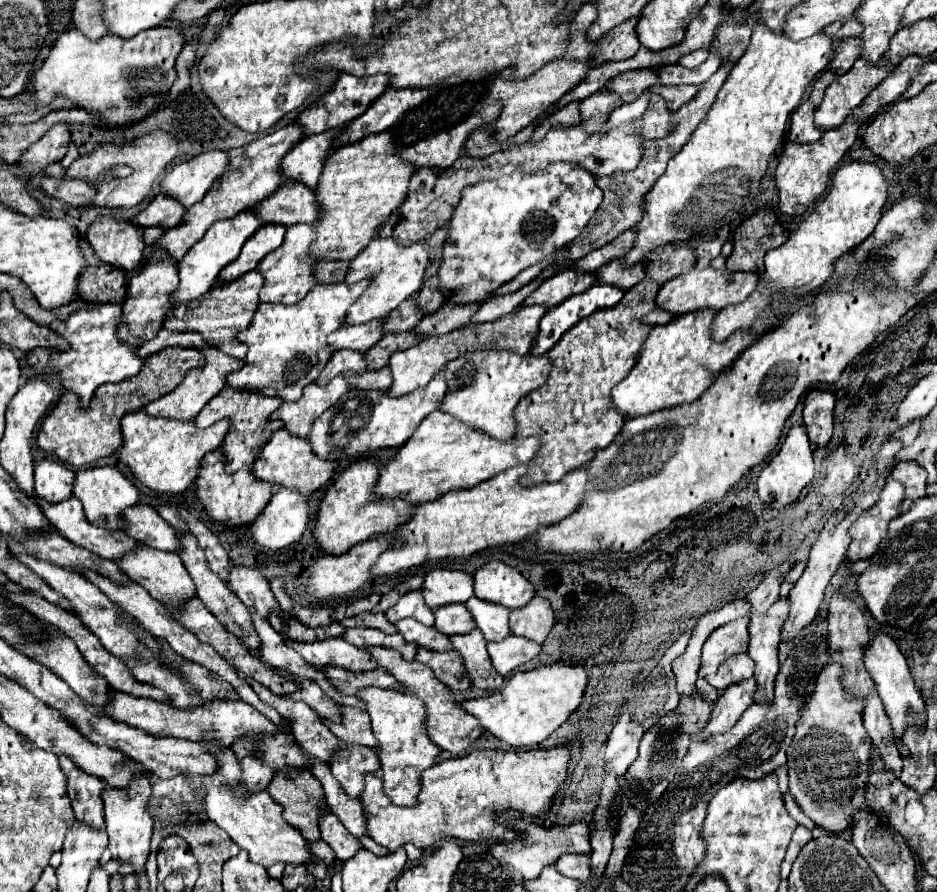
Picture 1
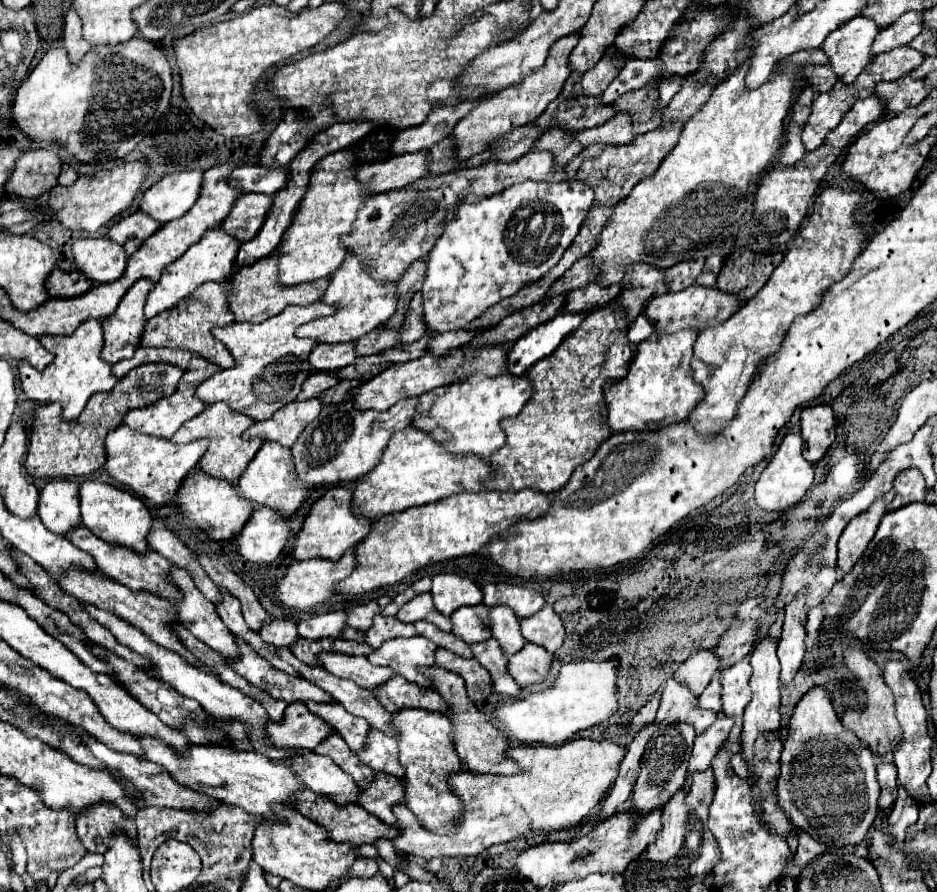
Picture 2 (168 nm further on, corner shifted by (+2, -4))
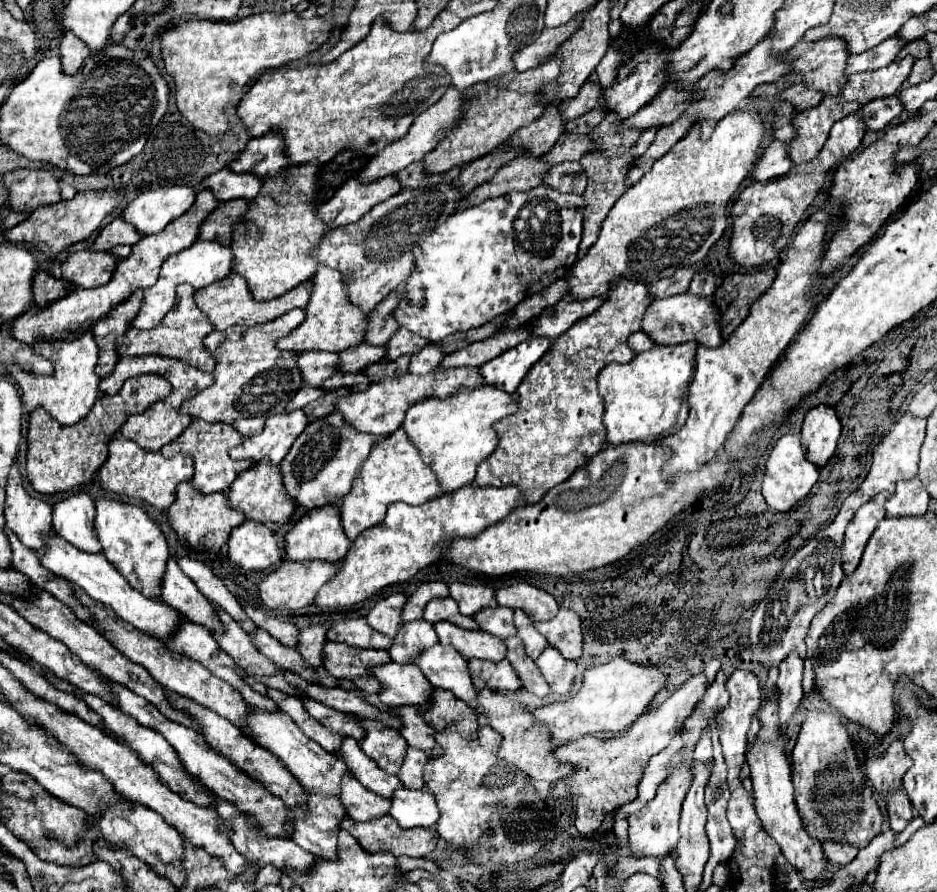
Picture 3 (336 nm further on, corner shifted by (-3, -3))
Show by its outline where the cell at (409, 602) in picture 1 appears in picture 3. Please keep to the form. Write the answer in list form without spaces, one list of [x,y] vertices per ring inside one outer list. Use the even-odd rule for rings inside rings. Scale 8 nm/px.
[[[446,597],[446,599],[432,599],[428,605],[426,605],[426,611],[424,611],[424,619],[430,621],[430,623],[438,623],[438,621],[450,621],[462,629],[470,629],[470,631],[476,631],[480,629],[478,623],[474,623],[472,617],[462,617],[460,611],[458,611],[458,603],[454,603],[454,599]]]

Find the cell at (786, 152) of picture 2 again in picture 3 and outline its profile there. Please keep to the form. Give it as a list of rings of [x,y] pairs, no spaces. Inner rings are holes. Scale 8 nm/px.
[[[772,141],[760,161],[756,163],[754,171],[752,171],[752,179],[754,181],[770,181],[770,179],[778,179],[782,175],[786,175],[786,171],[790,171],[792,163],[788,157],[788,143],[780,143],[780,141]]]

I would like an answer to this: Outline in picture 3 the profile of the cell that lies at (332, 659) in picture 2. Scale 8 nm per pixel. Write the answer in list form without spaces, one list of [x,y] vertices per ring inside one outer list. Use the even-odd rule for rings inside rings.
[[[390,661],[386,665],[374,667],[372,673],[384,687],[384,691],[380,693],[380,701],[390,707],[416,707],[418,703],[426,703],[426,695],[434,691],[434,685],[414,665],[398,665]]]

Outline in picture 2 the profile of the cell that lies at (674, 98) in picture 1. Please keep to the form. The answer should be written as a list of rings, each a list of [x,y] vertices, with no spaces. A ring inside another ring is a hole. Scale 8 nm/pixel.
[[[645,86],[639,90],[631,90],[615,100],[615,106],[623,112],[629,110],[633,114],[633,132],[645,134],[653,128],[661,126],[663,110],[659,108],[659,90],[655,86]]]

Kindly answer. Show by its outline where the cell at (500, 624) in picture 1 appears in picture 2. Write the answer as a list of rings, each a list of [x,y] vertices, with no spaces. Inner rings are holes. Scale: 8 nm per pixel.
[[[495,606],[489,610],[489,630],[507,656],[519,652],[525,644],[525,638],[521,636],[519,630],[517,616],[505,606]]]

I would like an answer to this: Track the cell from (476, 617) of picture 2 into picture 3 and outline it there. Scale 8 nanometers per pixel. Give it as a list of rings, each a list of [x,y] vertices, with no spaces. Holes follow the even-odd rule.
[[[488,607],[474,615],[474,621],[482,627],[482,631],[496,635],[500,639],[508,639],[516,635],[514,631],[514,611],[510,607]]]

